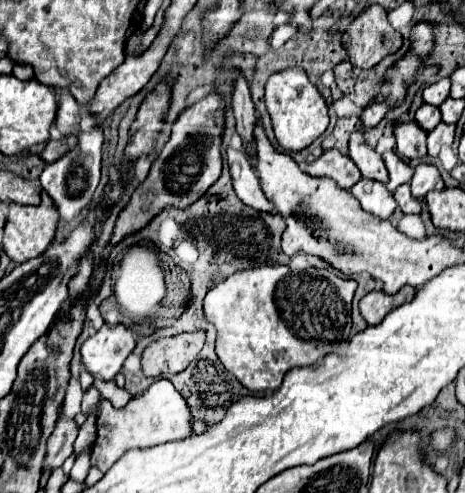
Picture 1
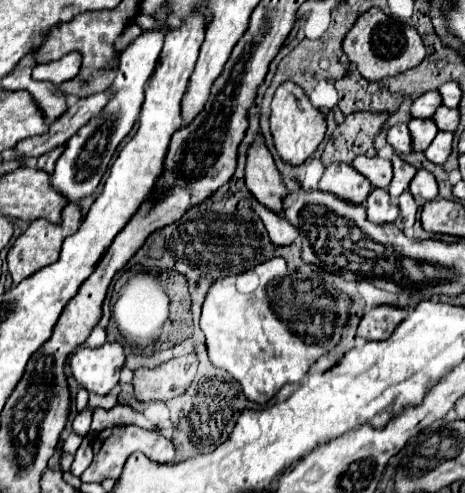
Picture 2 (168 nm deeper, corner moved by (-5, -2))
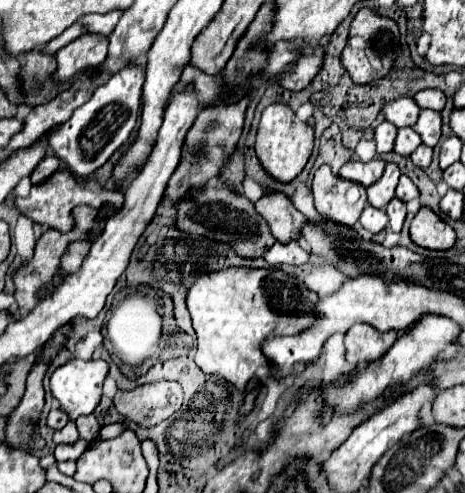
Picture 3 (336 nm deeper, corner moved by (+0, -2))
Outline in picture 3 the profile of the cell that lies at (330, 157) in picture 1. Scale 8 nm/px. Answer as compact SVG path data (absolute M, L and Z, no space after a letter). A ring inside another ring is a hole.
M327 166L317 168L311 182L311 192L315 208L323 220L339 226L351 228L367 204L363 186L351 184L349 180L339 180Z

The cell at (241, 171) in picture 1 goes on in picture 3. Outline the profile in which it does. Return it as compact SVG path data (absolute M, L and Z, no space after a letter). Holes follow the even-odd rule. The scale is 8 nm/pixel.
M273 244L267 252L267 256L263 256L267 260L267 264L271 268L277 268L281 264L293 264L293 266L301 266L309 260L309 254L299 246L299 244Z

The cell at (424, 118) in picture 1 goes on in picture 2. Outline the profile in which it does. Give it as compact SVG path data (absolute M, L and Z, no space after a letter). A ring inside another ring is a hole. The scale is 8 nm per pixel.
M412 118L408 122L408 128L412 134L414 150L426 150L438 132L436 122L432 122L432 118Z

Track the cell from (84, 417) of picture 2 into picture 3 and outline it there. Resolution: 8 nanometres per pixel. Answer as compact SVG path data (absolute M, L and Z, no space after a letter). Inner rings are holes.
M69 422L65 428L57 430L55 436L53 436L55 444L75 444L77 440L79 440L79 434L77 434L77 428L75 428L75 422Z

